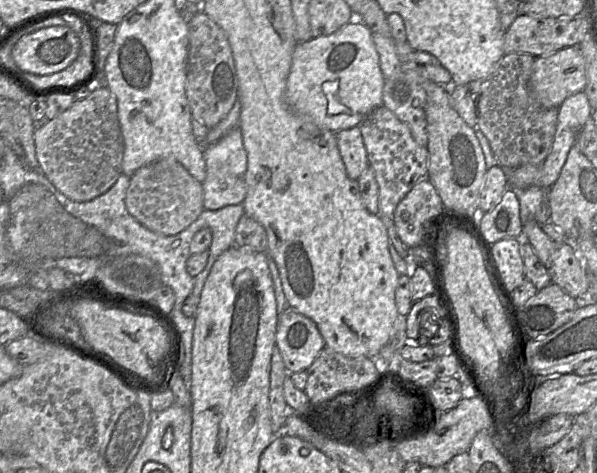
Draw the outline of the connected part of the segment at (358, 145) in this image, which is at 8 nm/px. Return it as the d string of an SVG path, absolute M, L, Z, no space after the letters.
M360 127L341 130L335 135L346 173L350 179L357 181L369 166Z

